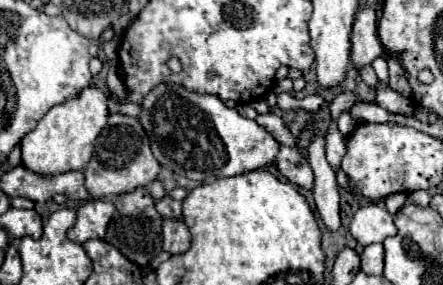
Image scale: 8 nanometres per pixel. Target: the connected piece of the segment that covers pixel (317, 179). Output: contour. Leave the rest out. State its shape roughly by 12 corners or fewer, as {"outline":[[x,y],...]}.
{"outline":[[314,136],[308,162],[314,170],[316,208],[328,226],[340,228],[336,172],[326,162],[324,138]]}

